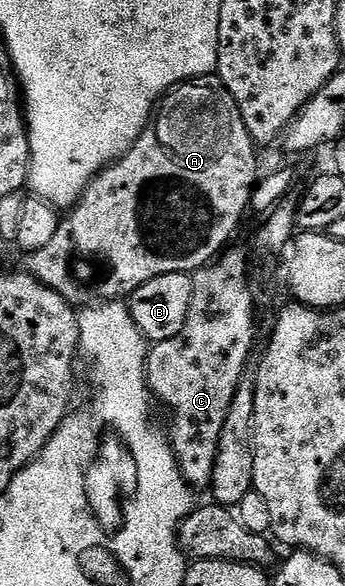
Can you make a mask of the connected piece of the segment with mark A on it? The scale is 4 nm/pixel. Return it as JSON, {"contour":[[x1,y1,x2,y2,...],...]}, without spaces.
{"contour":[[218,74,205,75,202,79,198,81,188,81,186,83,180,83,178,87,172,87,170,91,164,94,163,98,159,100,157,104,157,114,153,119,153,129,148,129,144,131,143,136,135,142,133,153,128,154,126,157,121,159,116,159,114,163,109,167,103,168,98,175,92,179,91,184,89,184,85,190,83,190,83,195,79,199,79,202,75,204,74,207,70,208,66,212,65,217,60,218,59,228,57,229,57,234,53,236,53,241,49,241,49,245,45,245,45,249,40,251,32,251,26,256,27,264,25,264,26,270,35,279,40,279,47,287,52,287,55,292,57,292,61,297,65,297,65,301,72,305,87,305,92,302,91,291,96,296,94,297,99,301,123,301,126,300,134,291,141,289,141,285,145,285,145,281,153,281,153,277,165,277,169,273,194,273,201,267,208,266,228,246,227,242,231,239,231,234,234,233,235,229,239,225,239,221,242,219,243,214,248,214,251,205,251,188,255,186,257,182,257,174,255,175,255,170,258,169,259,163,255,160,255,151,257,151,257,145,249,137,249,129,245,129,245,121,241,121,241,113,237,109,237,103,233,101,233,97,229,93,229,89,225,89,225,85,220,81]]}

